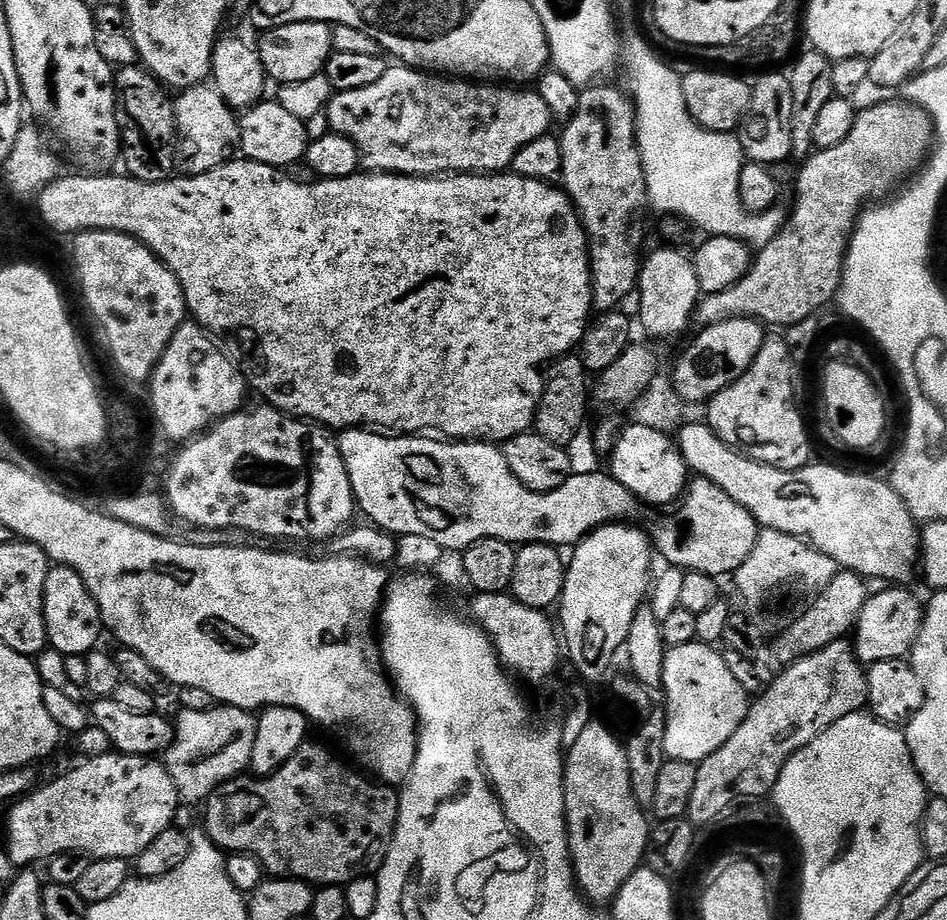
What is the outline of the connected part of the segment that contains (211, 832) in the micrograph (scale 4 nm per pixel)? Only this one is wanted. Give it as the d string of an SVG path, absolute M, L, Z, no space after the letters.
M306 742L302 745L273 776L253 778L251 775L244 774L235 780L226 781L219 788L215 788L202 804L202 831L214 841L217 848L225 853L241 852L253 856L264 867L265 873L269 877L281 880L304 880L307 884L313 886L323 886L325 884L343 886L359 876L370 876L379 873L380 868L384 865L384 859L388 856L388 851L396 835L396 823L400 817L400 792L395 787L383 782L373 782L363 771L360 771L360 773L355 772L352 768L347 768L330 749L312 743Z

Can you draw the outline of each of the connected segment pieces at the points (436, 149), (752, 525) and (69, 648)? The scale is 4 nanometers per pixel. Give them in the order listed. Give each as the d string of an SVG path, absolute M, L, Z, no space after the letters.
M392 66L387 72L374 82L374 86L362 86L362 90L350 90L338 92L328 101L326 117L328 116L328 128L340 136L345 136L354 144L360 155L361 169L368 172L390 172L397 176L443 176L445 174L500 174L511 169L514 162L514 154L534 142L534 138L542 138L549 135L550 126L554 121L546 102L542 102L539 91L524 92L520 86L493 86L488 82L469 82L463 78L445 78L440 74L429 74L423 70L417 70L407 66Z
M696 476L689 483L686 495L676 510L673 516L664 516L661 520L653 522L650 539L659 559L661 556L666 563L673 564L674 567L684 572L701 572L717 578L731 577L742 566L742 562L750 558L750 550L754 550L762 531L753 516L745 508L738 506L738 502L734 502L734 498L726 494L726 490L721 490L719 486L714 486L714 482L701 476Z
M49 567L44 591L44 621L48 631L48 642L63 656L85 657L97 647L100 632L105 631L104 620L98 610L98 602L90 594L86 582L72 568Z

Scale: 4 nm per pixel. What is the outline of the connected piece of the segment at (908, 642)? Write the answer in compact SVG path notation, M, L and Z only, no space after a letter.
M888 586L885 592L869 595L854 629L854 647L860 663L867 666L878 662L905 659L916 644L920 626L924 621L922 604L919 604L904 586Z

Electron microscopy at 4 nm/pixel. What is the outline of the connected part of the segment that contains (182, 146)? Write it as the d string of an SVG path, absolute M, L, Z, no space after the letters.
M208 84L196 85L192 88L183 89L177 96L178 100L173 101L173 112L175 114L175 136L173 137L173 167L177 173L185 176L197 176L198 174L208 173L210 170L216 169L218 166L227 163L233 157L235 150L240 142L240 126L233 109L225 102L220 95L217 94L215 87Z

